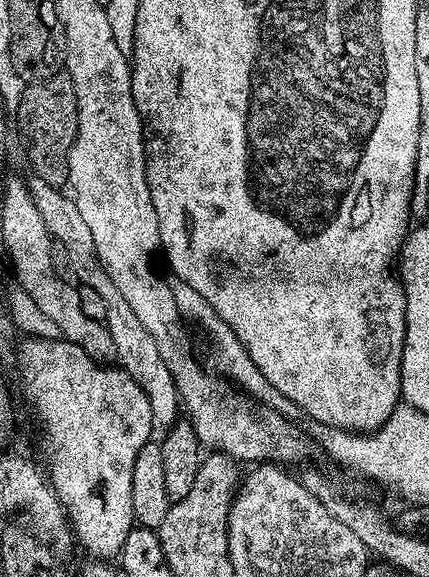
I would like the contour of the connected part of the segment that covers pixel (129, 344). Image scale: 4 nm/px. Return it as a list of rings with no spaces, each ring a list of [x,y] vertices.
[[[28,178],[26,185],[33,197],[33,205],[37,205],[37,213],[41,213],[41,221],[45,221],[45,229],[49,229],[51,238],[56,244],[63,245],[68,257],[67,263],[71,266],[72,273],[80,279],[78,282],[82,286],[94,289],[104,299],[103,323],[113,337],[118,366],[127,371],[129,377],[133,377],[133,381],[141,385],[145,397],[149,397],[152,428],[170,429],[181,419],[181,400],[177,393],[177,385],[173,381],[173,373],[169,373],[165,361],[161,361],[161,353],[157,353],[157,341],[149,337],[137,313],[133,313],[133,308],[126,303],[125,296],[118,291],[109,273],[105,273],[105,265],[101,265],[101,257],[97,257],[97,249],[93,246],[91,231],[86,227],[85,220],[81,218],[74,198],[68,197],[60,188],[49,185],[49,181],[44,179]]]

